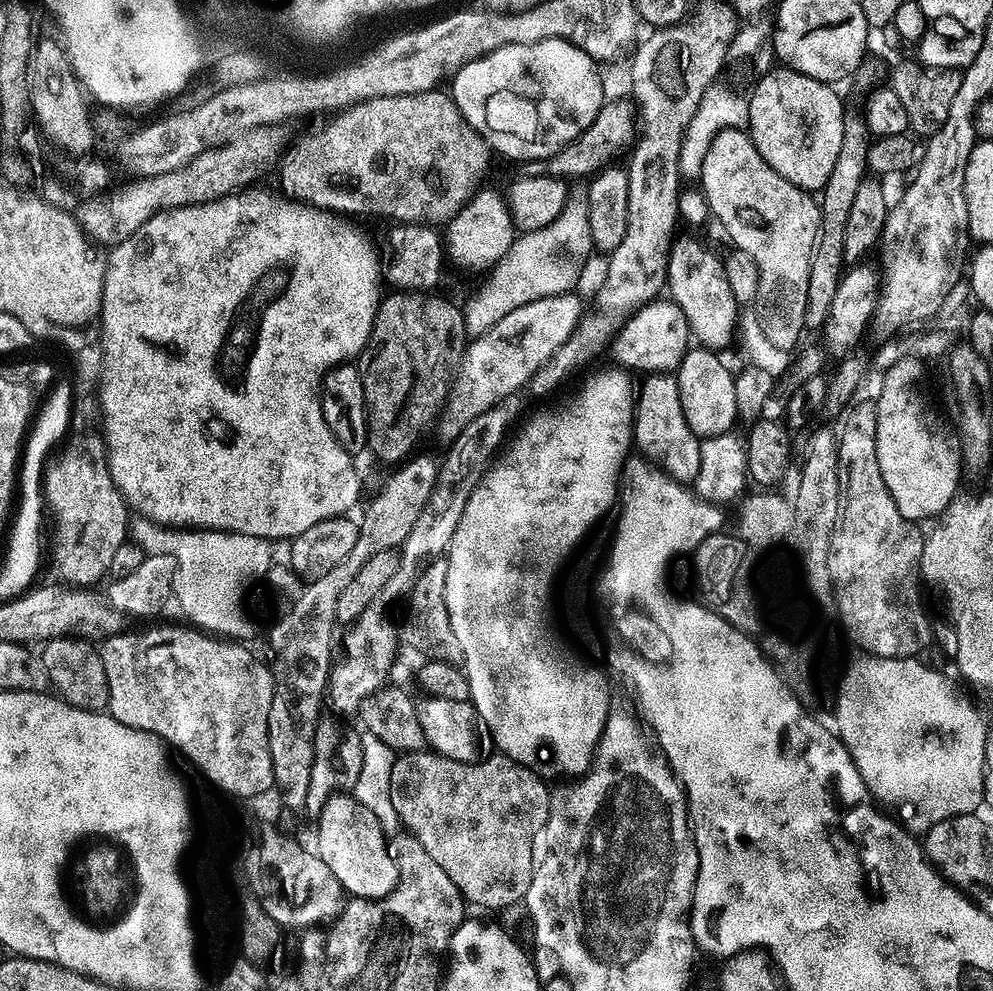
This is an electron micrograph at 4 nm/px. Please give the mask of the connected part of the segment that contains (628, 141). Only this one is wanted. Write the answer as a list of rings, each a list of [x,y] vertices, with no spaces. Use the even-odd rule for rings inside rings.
[[[609,99],[598,110],[594,122],[590,122],[590,126],[586,126],[586,130],[582,130],[582,134],[578,134],[578,138],[574,138],[566,146],[562,146],[562,150],[558,150],[546,160],[527,161],[523,165],[523,175],[559,176],[565,182],[573,182],[572,180],[578,179],[579,176],[591,177],[605,165],[611,163],[615,159],[614,156],[618,155],[624,147],[625,151],[633,143],[638,132],[637,123],[634,121],[633,105],[627,99],[625,100]]]

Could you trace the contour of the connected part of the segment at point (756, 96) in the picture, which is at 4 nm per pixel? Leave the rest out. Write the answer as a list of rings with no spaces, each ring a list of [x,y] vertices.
[[[783,66],[773,67],[759,79],[752,88],[752,96],[747,97],[748,135],[751,136],[758,154],[762,154],[764,161],[778,174],[782,174],[786,182],[794,182],[794,186],[806,192],[819,193],[830,178],[830,170],[834,170],[834,162],[838,162],[838,150],[842,150],[842,134],[846,127],[844,106],[840,102],[839,94],[835,92],[837,89]]]

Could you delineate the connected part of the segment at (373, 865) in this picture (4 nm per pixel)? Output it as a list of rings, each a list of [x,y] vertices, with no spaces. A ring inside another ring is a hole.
[[[342,794],[330,800],[320,813],[318,820],[320,820],[320,825],[316,828],[314,848],[322,858],[322,862],[330,866],[334,878],[338,878],[341,889],[349,897],[358,900],[382,900],[389,896],[396,888],[396,879],[400,877],[396,869],[395,855],[390,851],[389,841],[381,830],[378,820],[357,802],[355,795]]]

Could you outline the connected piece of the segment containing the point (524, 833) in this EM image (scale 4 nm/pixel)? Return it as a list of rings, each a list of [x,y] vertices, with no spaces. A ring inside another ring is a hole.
[[[431,750],[405,752],[397,755],[392,767],[390,802],[394,802],[394,810],[398,814],[403,831],[407,835],[413,836],[422,846],[422,850],[426,850],[426,854],[430,854],[430,858],[434,858],[434,862],[438,862],[438,866],[442,866],[442,870],[446,872],[446,878],[450,878],[450,882],[454,882],[454,886],[458,888],[460,895],[464,897],[469,905],[477,904],[480,908],[508,908],[511,904],[519,905],[530,886],[530,878],[534,867],[532,862],[534,838],[538,834],[538,830],[542,830],[553,802],[553,797],[548,796],[548,788],[544,784],[547,783],[537,776],[532,769],[514,762],[510,757],[503,754],[493,754],[487,756],[485,760],[475,760],[474,762],[458,762]]]

